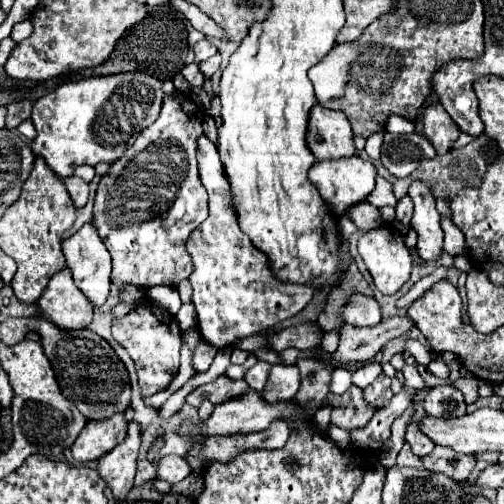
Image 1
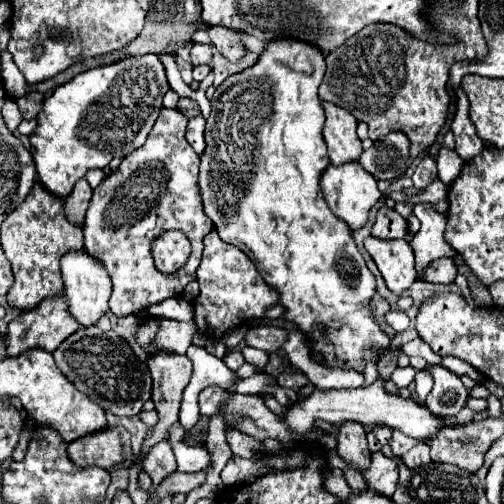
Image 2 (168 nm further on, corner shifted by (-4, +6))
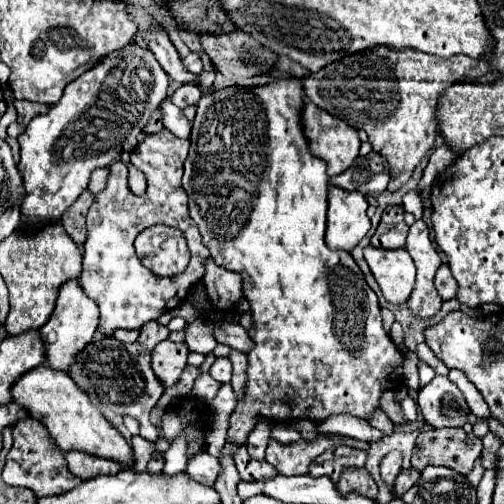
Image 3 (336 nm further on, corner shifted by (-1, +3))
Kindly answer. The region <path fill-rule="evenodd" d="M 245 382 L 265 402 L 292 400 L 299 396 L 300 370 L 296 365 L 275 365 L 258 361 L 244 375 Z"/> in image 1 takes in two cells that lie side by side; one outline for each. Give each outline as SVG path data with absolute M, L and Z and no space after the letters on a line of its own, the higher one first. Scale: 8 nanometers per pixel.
M258 361L257 364L245 371L245 382L250 386L251 390L255 390L259 394L261 399L264 399L264 388L267 385L271 367L272 365L267 362Z
M275 365L271 367L264 388L264 401L268 403L292 400L299 396L300 370L296 365Z

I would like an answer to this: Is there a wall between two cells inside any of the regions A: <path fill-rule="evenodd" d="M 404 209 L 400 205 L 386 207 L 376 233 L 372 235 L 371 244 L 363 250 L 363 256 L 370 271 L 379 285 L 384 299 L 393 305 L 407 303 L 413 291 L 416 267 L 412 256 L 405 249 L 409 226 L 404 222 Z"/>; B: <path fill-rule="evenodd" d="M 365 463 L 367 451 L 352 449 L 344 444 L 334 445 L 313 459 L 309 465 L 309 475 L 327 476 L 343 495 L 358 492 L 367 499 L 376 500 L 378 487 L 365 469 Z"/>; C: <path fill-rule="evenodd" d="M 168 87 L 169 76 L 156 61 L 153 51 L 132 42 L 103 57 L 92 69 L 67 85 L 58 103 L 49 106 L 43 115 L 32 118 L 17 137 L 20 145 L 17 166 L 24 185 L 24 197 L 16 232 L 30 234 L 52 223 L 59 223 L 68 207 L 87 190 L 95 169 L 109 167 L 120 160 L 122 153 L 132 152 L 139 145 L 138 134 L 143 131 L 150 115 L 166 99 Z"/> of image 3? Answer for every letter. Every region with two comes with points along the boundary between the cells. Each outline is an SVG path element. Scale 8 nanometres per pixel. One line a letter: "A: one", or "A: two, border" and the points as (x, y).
A: two, border (371, 245), (386, 249), (404, 248)
B: two, border (364, 468), (349, 467), (338, 478), (337, 485)
C: one

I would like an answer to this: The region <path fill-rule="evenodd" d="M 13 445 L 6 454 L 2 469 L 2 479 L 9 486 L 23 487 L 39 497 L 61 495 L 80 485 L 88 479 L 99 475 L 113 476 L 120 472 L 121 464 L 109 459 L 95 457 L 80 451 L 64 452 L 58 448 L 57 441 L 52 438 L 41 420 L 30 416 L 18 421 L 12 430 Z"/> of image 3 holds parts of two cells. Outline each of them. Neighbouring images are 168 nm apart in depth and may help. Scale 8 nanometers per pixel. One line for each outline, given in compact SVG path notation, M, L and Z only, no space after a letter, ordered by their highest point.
M30 416L18 421L12 430L13 445L6 454L2 469L2 479L9 486L23 487L39 497L61 495L83 483L68 470L64 452L58 448L57 441L52 438L41 420Z
M80 451L65 453L68 470L81 481L95 479L99 475L113 476L120 472L121 464L109 459L95 457Z

